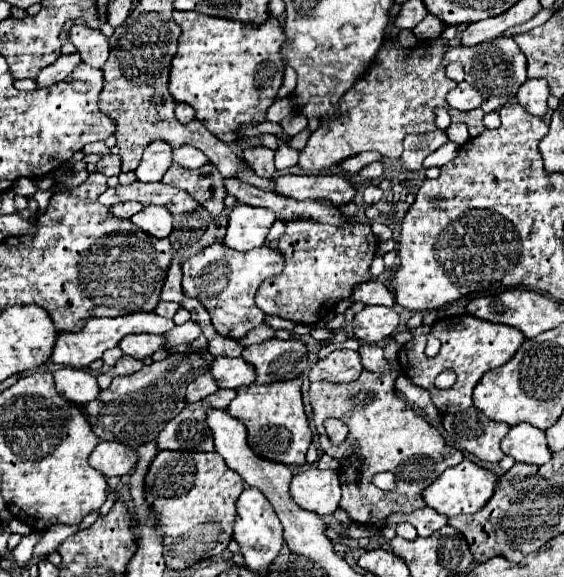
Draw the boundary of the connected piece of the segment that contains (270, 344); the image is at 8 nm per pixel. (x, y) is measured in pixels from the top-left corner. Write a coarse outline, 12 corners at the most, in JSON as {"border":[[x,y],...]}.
{"border":[[269,339],[241,357],[257,383],[287,381],[307,371],[307,347]]}

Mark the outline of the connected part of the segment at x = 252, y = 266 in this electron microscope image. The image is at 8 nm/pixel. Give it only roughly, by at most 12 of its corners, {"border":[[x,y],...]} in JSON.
{"border":[[213,243],[183,267],[183,293],[219,335],[263,323],[259,285],[283,271],[271,247]]}

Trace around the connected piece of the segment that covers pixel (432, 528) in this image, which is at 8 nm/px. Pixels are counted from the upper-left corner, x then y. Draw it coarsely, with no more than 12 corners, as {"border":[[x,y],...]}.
{"border":[[431,507],[409,515],[395,515],[393,521],[409,521],[419,537],[429,537],[447,525],[447,517]]}

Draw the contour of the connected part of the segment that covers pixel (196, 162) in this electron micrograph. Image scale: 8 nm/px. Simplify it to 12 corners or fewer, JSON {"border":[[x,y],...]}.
{"border":[[175,147],[173,161],[197,169],[209,159],[195,147]]}

